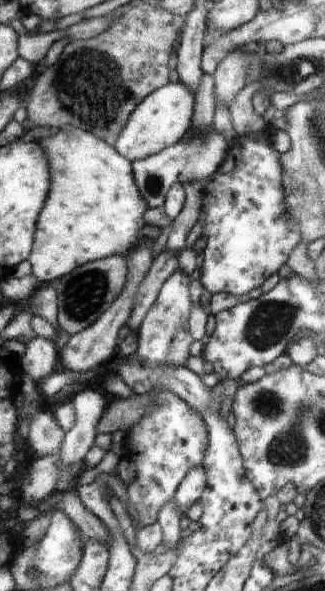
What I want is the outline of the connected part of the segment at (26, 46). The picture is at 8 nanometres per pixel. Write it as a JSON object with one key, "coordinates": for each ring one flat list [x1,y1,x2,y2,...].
{"coordinates":[[68,28,53,30,48,33,35,33,34,36,23,34,18,36,19,57,37,65,47,55,50,47,58,40,64,38]]}

